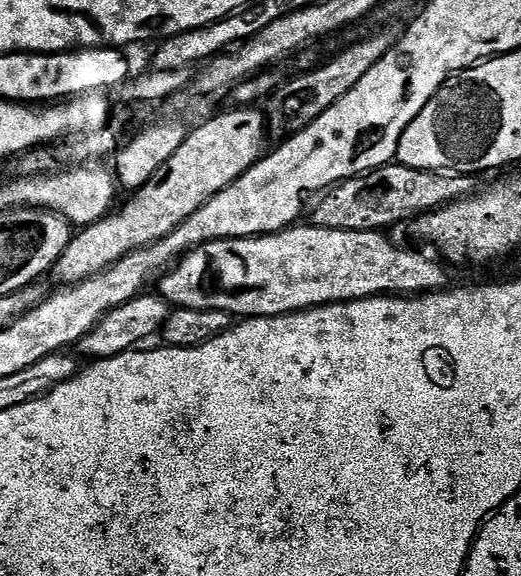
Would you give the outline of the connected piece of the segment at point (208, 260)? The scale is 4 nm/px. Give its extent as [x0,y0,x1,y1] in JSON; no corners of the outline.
[157,223,451,319]

